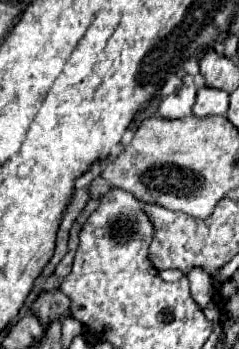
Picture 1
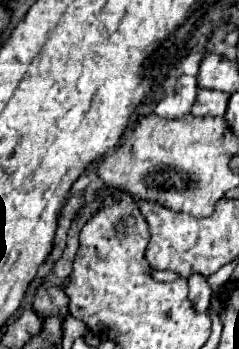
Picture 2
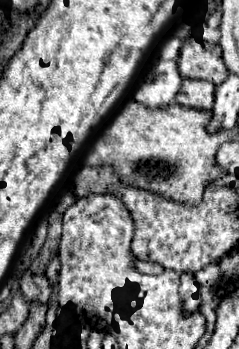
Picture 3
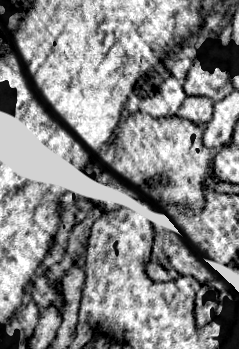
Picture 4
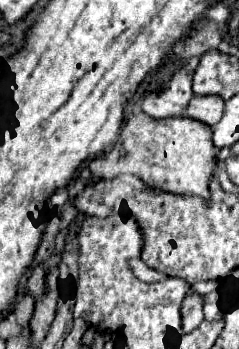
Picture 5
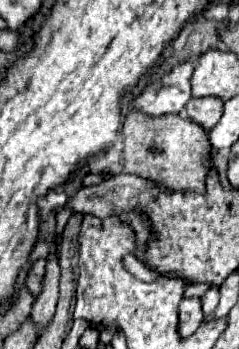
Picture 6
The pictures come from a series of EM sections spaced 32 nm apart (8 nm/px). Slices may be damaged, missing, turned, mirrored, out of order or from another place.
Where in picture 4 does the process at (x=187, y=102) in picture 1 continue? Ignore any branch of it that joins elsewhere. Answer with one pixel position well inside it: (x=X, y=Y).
(x=170, y=96)

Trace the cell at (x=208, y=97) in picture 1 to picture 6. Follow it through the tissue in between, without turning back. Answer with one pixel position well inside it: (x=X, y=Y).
(x=207, y=112)

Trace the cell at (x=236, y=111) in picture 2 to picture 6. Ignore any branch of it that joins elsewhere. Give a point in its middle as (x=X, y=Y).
(x=236, y=110)

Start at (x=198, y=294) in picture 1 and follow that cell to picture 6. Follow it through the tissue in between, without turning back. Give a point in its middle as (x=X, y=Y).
(x=191, y=317)

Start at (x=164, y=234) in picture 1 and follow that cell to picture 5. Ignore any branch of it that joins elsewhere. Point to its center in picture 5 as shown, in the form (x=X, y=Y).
(x=193, y=241)

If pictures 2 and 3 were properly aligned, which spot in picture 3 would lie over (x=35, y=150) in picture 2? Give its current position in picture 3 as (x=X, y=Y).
(x=52, y=164)

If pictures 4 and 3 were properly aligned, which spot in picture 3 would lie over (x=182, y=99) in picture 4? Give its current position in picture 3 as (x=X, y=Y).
(x=176, y=84)

